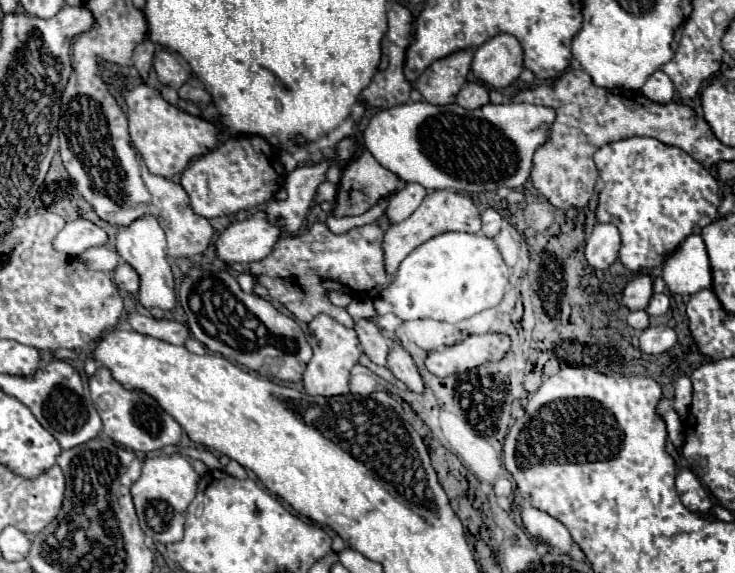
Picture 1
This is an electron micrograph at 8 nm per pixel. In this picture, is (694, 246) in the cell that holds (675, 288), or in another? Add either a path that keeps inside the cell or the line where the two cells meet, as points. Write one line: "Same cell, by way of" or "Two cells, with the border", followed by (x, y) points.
Same cell, by way of (681, 262)

